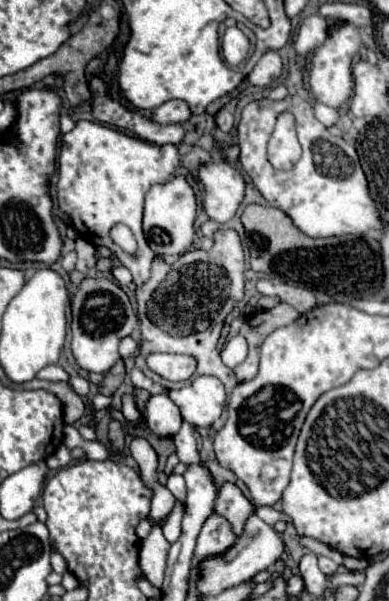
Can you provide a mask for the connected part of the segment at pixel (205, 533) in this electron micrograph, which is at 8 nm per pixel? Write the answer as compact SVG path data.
M212 513L204 521L204 525L200 529L200 535L198 535L198 541L196 541L190 581L196 583L196 579L198 579L198 561L202 561L202 559L206 559L210 555L224 553L230 545L234 545L234 541L236 541L236 535L230 529L230 523L222 515Z

